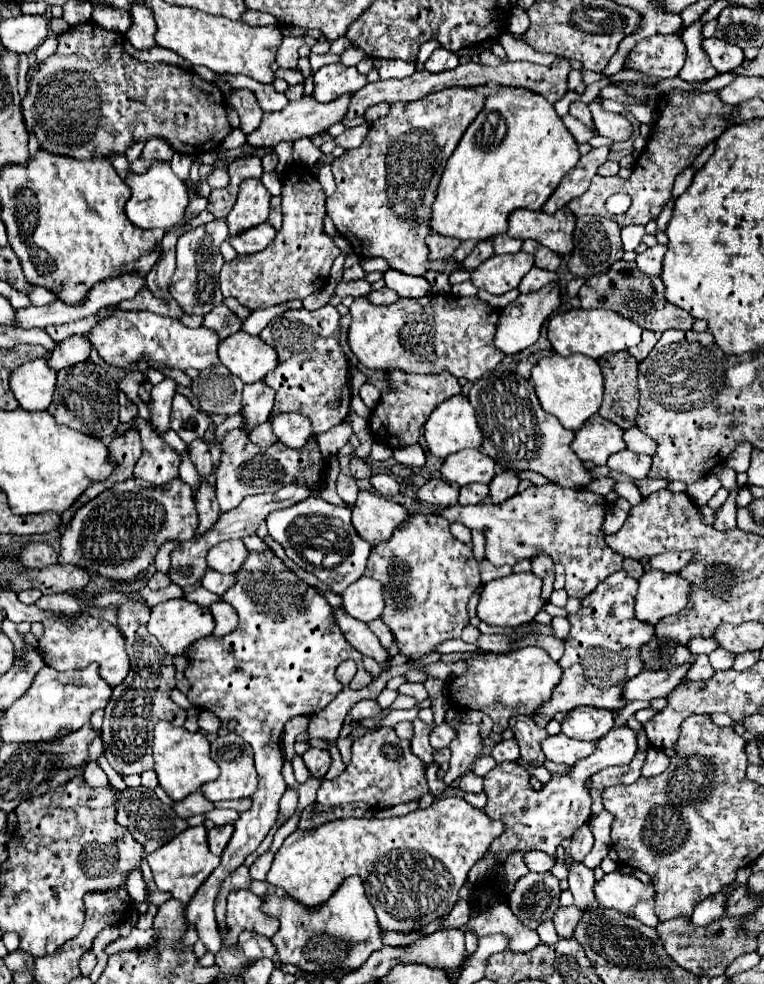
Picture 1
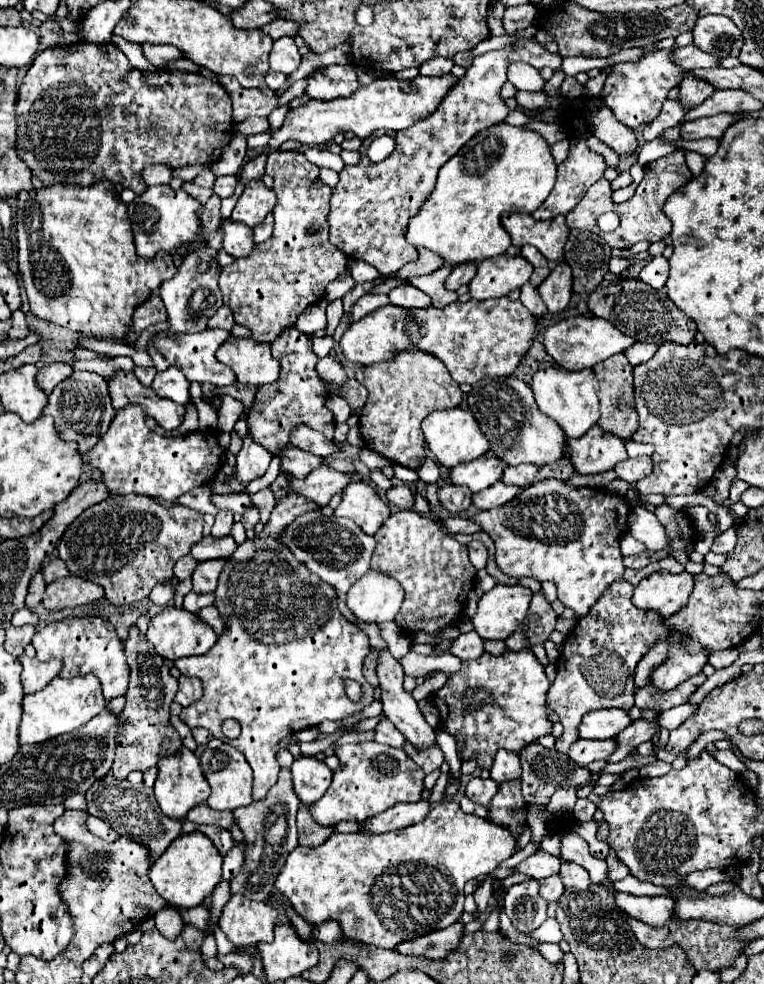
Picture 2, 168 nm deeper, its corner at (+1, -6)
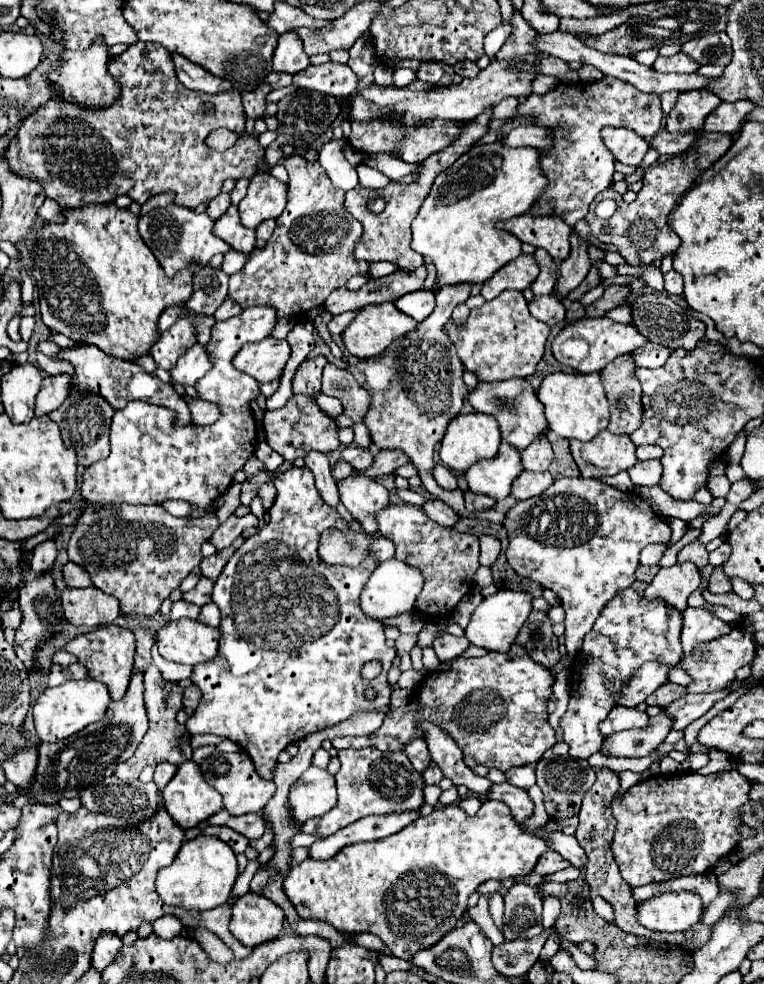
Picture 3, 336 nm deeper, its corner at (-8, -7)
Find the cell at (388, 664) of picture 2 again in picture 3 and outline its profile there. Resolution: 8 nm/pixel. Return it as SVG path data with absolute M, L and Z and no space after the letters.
M419 723L423 731L423 739L431 751L431 759L439 765L443 775L453 781L453 785L465 785L469 791L477 793L477 797L487 799L487 791L491 781L477 777L463 761L463 753L457 743L447 735L447 731L439 731L435 723Z

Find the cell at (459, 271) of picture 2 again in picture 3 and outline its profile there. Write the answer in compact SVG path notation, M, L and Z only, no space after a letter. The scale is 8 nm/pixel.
M463 283L463 287L437 289L435 311L425 321L421 321L415 331L391 343L391 347L387 347L387 351L373 361L373 365L379 365L379 367L391 367L391 377L385 387L373 387L371 383L367 383L365 373L361 369L361 361L359 365L347 367L347 369L353 373L357 383L361 383L361 387L371 391L371 405L365 415L365 425L371 433L373 443L381 449L399 449L399 451L403 449L409 461L417 467L425 491L441 499L443 503L447 503L457 515L501 523L505 517L503 513L497 513L495 509L491 509L491 511L473 515L465 509L463 495L459 491L443 491L431 477L431 471L437 465L433 461L435 445L443 439L447 423L459 415L463 407L463 399L469 393L467 385L463 383L463 363L455 353L455 345L443 333L443 325L451 319L453 307L469 299L471 287L473 287L471 283Z

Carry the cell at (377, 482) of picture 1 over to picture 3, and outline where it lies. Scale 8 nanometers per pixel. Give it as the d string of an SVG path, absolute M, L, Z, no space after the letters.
M427 499L421 507L435 523L441 523L445 527L451 527L451 523L455 523L459 519L459 515L455 515L455 511L451 507L447 507L443 501L439 499Z

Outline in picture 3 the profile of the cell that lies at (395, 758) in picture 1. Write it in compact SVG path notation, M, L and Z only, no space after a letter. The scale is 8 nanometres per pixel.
M373 747L359 751L343 749L337 753L337 757L341 761L341 769L335 775L339 791L337 805L327 815L303 823L301 831L319 837L329 837L367 815L387 815L393 811L419 809L425 803L423 777L419 771L415 771L415 767L411 767L411 761L407 759L405 751L377 751Z

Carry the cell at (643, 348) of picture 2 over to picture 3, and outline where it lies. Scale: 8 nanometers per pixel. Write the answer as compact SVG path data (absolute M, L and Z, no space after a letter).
M649 341L643 347L639 347L639 351L633 351L633 359L635 359L637 367L647 367L647 369L665 365L669 355L671 353L667 347L657 345L657 343L649 343Z

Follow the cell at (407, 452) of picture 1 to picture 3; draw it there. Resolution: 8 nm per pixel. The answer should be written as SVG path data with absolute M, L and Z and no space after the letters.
M437 465L437 467L433 469L433 475L435 475L435 481L437 481L443 489L457 489L457 481L455 481L455 477L451 475L451 471L449 471L447 467Z

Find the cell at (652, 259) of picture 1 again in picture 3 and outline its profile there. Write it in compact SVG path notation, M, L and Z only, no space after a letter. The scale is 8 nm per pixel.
M669 271L669 273L663 273L663 279L665 279L665 291L671 293L671 295L683 295L683 279L677 271Z

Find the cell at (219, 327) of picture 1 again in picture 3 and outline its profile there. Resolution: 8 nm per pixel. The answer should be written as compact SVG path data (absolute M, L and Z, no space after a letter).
M227 297L225 301L223 301L223 305L215 311L215 321L225 321L225 319L229 319L229 317L235 317L235 315L239 315L243 309L231 299L231 297Z

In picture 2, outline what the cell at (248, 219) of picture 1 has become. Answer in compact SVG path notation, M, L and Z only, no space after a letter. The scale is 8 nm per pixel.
M252 180L246 184L242 196L238 198L232 218L252 228L258 222L262 222L262 218L266 218L266 214L272 212L274 206L276 206L276 192L272 188L266 188L262 180Z

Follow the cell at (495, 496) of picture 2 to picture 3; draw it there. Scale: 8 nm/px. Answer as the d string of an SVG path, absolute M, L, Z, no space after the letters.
M523 471L519 475L519 479L515 479L513 487L511 487L511 495L517 501L541 495L549 485L553 483L553 477L549 475L549 471L545 473L531 473L531 471Z

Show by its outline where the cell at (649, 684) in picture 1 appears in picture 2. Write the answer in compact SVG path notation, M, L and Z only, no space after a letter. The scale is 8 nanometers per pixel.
M676 632L674 638L670 638L670 652L668 652L666 662L662 666L658 666L658 670L654 670L654 674L652 674L654 688L672 690L674 686L678 686L684 680L702 672L704 664L708 662L710 650L690 652L682 644L684 644L684 634Z

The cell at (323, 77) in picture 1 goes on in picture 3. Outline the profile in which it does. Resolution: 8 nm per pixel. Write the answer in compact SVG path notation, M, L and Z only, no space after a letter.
M323 63L323 65L309 65L307 71L293 75L293 83L301 89L319 91L323 95L333 95L341 99L349 97L357 89L359 79L349 65Z

